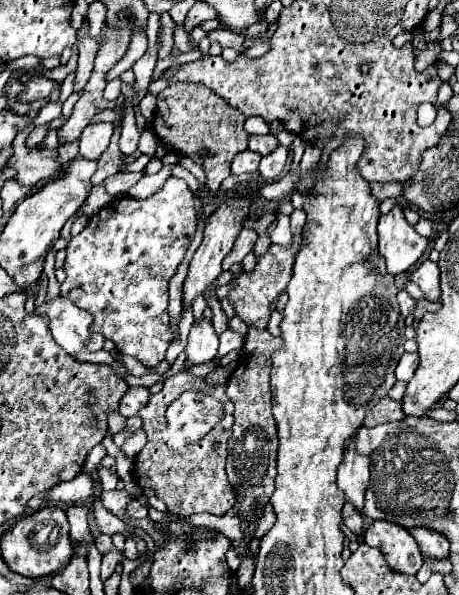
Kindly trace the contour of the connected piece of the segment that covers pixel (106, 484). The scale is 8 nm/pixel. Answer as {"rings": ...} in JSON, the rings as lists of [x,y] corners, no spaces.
{"rings":[[[111,467],[111,469],[99,469],[97,471],[97,479],[99,479],[99,483],[101,483],[101,489],[115,489],[117,487],[117,481],[119,481],[119,477],[117,477],[117,473],[115,473],[115,467]]]}

